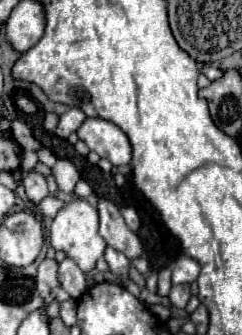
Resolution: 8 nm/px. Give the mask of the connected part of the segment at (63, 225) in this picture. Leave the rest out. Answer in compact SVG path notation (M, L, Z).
M75 199L75 201L69 201L59 213L57 217L53 219L51 223L51 229L49 229L49 241L51 241L51 247L55 251L63 251L69 259L73 259L79 269L85 273L85 279L87 279L87 287L93 287L97 281L93 279L91 271L95 269L97 261L103 257L105 253L105 239L101 239L99 233L95 233L93 229L97 229L97 209L83 201L83 199Z

